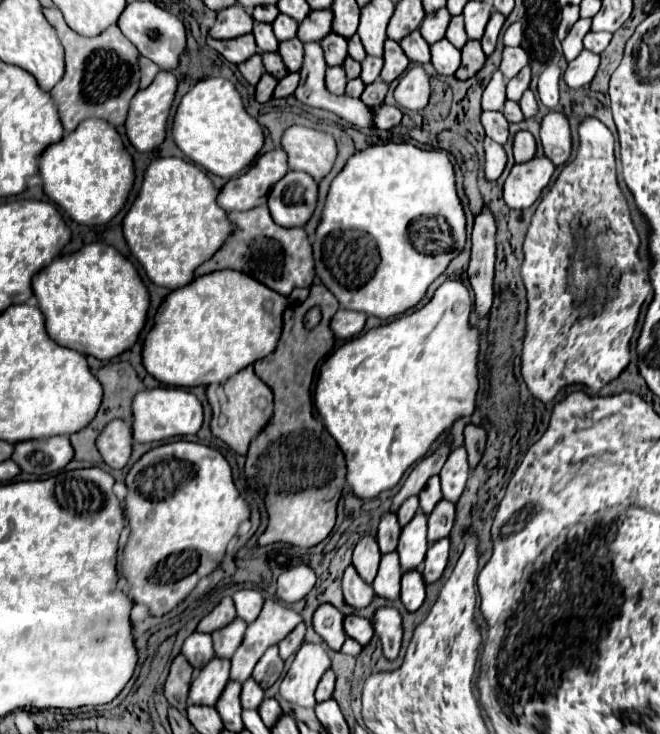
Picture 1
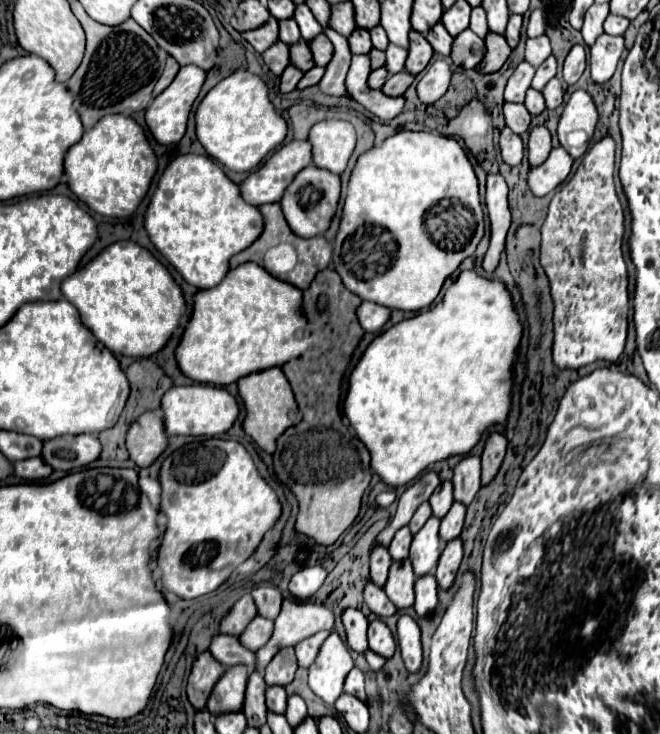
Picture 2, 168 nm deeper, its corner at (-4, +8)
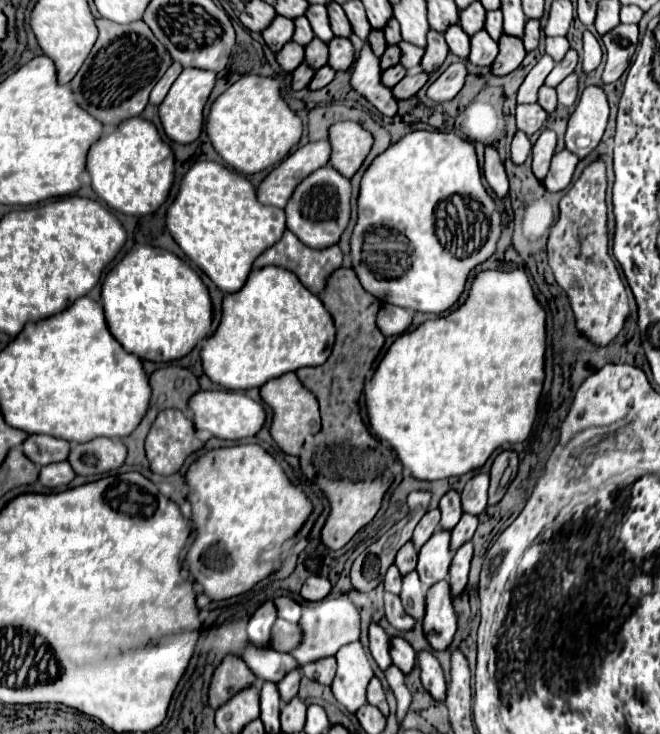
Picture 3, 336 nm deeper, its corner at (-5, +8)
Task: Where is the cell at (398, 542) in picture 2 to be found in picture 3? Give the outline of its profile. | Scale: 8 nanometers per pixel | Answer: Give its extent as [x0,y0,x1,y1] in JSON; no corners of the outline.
[396,542,418,576]

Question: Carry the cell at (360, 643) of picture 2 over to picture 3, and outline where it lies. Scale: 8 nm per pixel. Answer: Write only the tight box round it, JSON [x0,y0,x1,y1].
[368,622,392,670]

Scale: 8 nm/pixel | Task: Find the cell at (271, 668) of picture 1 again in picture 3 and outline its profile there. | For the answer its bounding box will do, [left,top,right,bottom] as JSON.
[278,668,302,702]

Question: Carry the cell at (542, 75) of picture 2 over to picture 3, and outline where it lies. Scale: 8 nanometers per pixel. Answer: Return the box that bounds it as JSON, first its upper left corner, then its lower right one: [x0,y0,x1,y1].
[544,50,578,88]

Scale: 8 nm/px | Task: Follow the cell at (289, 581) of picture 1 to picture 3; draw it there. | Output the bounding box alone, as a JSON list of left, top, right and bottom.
[300,576,332,600]

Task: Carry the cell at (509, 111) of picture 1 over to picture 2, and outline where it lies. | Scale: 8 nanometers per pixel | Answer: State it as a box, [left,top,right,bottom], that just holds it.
[525,88,545,116]

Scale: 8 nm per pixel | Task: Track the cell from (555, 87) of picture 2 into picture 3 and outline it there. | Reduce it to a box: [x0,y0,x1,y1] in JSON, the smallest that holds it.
[556,74,578,106]

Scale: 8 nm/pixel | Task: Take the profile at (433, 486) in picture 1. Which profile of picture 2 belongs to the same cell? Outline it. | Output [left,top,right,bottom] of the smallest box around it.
[429,480,455,518]

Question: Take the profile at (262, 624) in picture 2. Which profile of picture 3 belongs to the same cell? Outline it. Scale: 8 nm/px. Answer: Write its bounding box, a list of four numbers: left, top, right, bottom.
[268,618,300,652]

